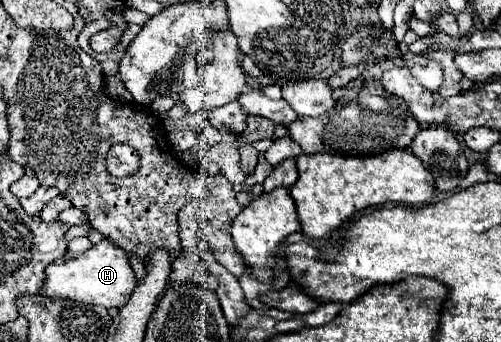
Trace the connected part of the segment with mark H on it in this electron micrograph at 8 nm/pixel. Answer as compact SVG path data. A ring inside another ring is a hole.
M107 240L93 244L87 252L79 256L65 254L57 258L53 264L47 266L45 274L47 276L39 290L39 296L65 298L65 300L75 300L75 302L85 302L85 304L99 304L103 308L125 306L127 298L131 296L135 288L135 274L131 270L127 254L119 246Z

